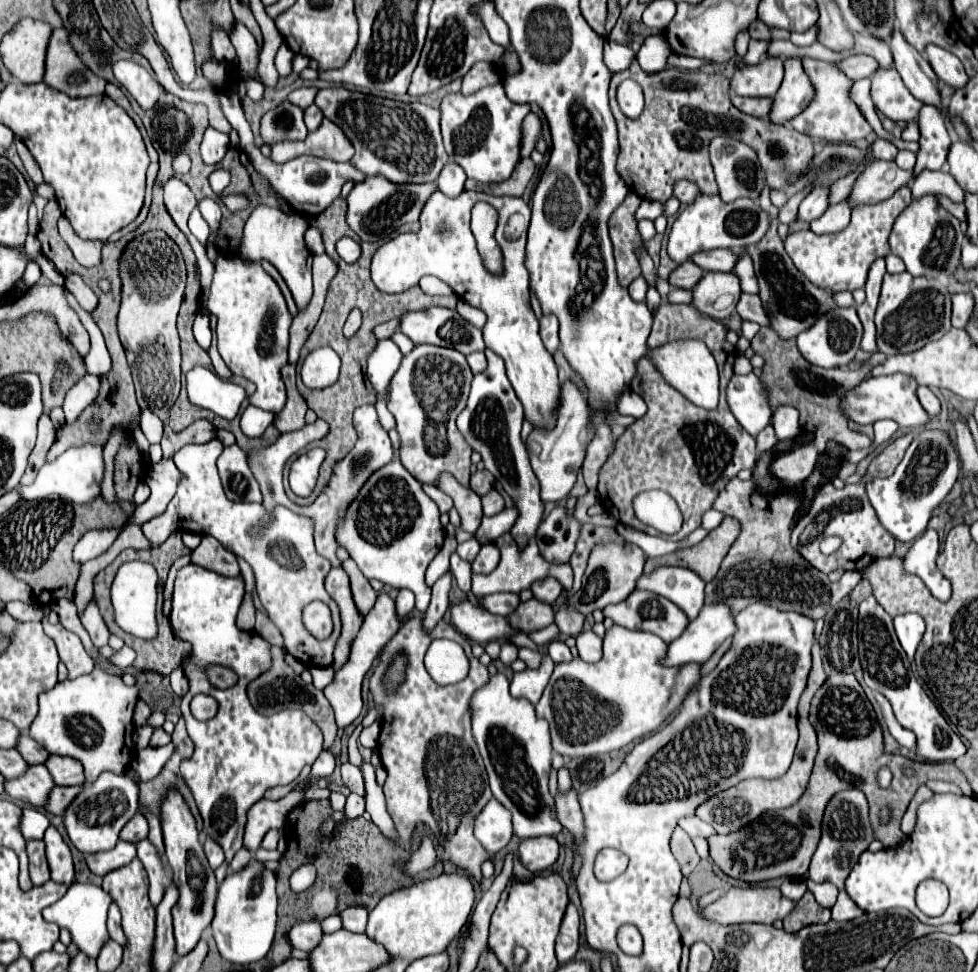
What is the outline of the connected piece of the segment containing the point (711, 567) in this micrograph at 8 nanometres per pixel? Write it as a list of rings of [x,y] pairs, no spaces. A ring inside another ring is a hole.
[[[725,517],[721,525],[713,531],[707,533],[707,537],[697,543],[695,547],[681,549],[675,553],[669,553],[665,557],[653,557],[647,559],[645,563],[645,573],[653,573],[653,569],[661,565],[671,565],[671,567],[687,567],[695,571],[703,581],[711,581],[717,573],[717,567],[721,565],[725,553],[729,551],[729,545],[737,539],[739,525],[733,521],[733,517]]]

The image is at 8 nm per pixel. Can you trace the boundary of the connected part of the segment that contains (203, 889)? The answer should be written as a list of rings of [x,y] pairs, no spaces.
[[[169,793],[169,797],[165,797],[165,813],[161,813],[161,827],[163,827],[167,863],[173,871],[173,885],[179,889],[179,901],[173,907],[177,955],[185,955],[199,943],[203,929],[215,917],[213,907],[215,907],[215,897],[217,897],[217,881],[203,853],[203,845],[195,829],[195,819],[187,803],[183,801],[183,797],[177,797],[177,793]]]

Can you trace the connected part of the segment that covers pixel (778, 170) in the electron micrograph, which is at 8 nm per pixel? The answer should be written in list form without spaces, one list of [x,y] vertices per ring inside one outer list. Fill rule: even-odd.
[[[633,61],[633,65],[621,73],[615,73],[611,77],[611,87],[609,87],[609,103],[611,103],[611,113],[617,121],[619,129],[619,159],[617,159],[617,173],[621,179],[627,183],[630,191],[633,191],[641,199],[649,201],[659,201],[665,203],[673,195],[673,181],[687,179],[699,185],[703,193],[717,193],[715,177],[713,177],[713,167],[709,163],[709,141],[717,135],[727,135],[735,137],[739,141],[745,141],[745,145],[751,145],[751,149],[757,153],[759,163],[763,171],[767,173],[767,183],[771,189],[785,189],[791,181],[795,181],[803,171],[809,167],[809,159],[813,159],[813,139],[787,127],[779,127],[769,123],[767,119],[757,119],[741,113],[731,101],[729,101],[729,79],[723,75],[709,75],[703,71],[681,71],[675,67],[663,69],[661,73],[647,75],[641,71],[639,63]],[[623,79],[633,79],[643,87],[645,93],[645,111],[637,121],[629,121],[627,117],[621,115],[617,101],[615,101],[615,89],[619,81]]]

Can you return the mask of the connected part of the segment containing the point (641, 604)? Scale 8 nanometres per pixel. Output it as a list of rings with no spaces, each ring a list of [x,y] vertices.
[[[635,589],[625,601],[617,605],[607,605],[603,615],[611,617],[613,623],[625,629],[655,633],[665,643],[677,639],[681,629],[685,629],[689,623],[681,609],[677,609],[669,599],[643,589]]]

